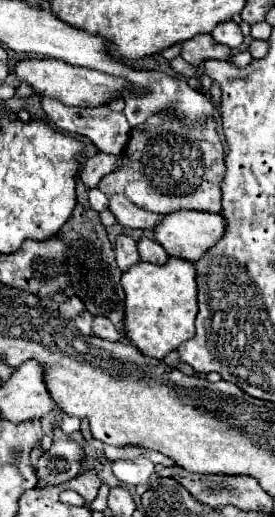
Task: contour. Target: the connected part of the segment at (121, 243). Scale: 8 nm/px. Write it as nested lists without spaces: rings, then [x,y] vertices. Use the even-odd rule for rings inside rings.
[[[126,234],[118,236],[118,240],[116,240],[116,262],[118,262],[118,266],[120,266],[122,272],[126,272],[132,264],[140,262],[134,238],[130,238]]]

